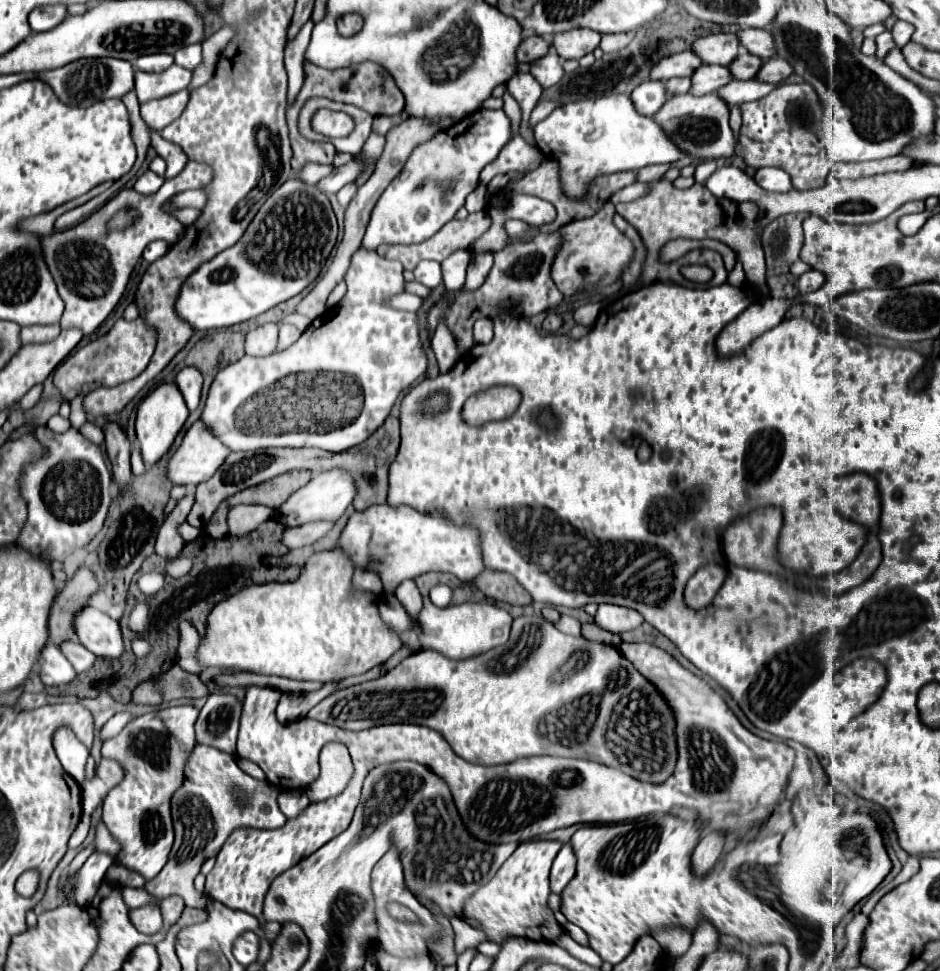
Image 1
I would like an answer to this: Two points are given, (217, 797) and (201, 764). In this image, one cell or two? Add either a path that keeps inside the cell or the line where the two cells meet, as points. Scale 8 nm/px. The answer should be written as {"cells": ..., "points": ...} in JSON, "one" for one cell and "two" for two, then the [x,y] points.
{"cells":"one","points":[[215,777]]}

